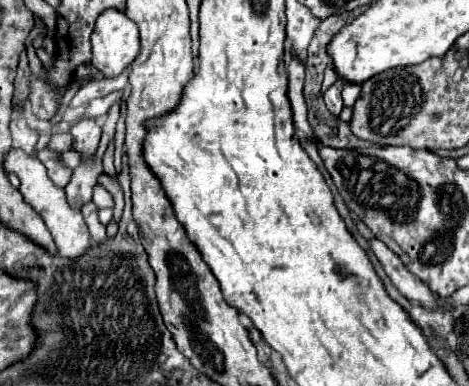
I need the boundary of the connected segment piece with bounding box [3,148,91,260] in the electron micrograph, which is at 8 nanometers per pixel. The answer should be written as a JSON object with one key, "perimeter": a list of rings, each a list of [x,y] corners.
{"perimeter":[[[13,148],[13,150],[7,152],[7,156],[3,160],[3,170],[5,170],[5,174],[15,174],[19,178],[21,196],[45,220],[45,224],[47,224],[47,228],[49,228],[49,232],[51,232],[51,236],[53,236],[53,240],[57,244],[59,256],[65,256],[65,258],[71,258],[71,260],[83,256],[89,250],[89,246],[91,246],[91,236],[89,236],[87,224],[85,224],[81,212],[75,212],[67,204],[65,190],[51,182],[51,178],[47,176],[47,168],[39,162],[39,158],[31,156],[31,154],[25,154],[19,148]]]}

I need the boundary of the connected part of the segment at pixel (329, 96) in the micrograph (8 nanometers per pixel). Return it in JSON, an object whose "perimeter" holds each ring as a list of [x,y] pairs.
{"perimeter":[[[337,80],[337,82],[325,92],[325,96],[323,96],[323,98],[325,98],[325,104],[327,104],[327,108],[329,108],[329,112],[331,112],[333,116],[339,116],[341,110],[343,110],[341,90],[343,90],[343,82]]]}

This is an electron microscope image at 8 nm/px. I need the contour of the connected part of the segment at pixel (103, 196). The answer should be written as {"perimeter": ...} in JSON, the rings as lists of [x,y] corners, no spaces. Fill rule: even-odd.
{"perimeter":[[[95,186],[95,190],[93,190],[93,204],[97,208],[113,208],[113,198],[103,186]]]}

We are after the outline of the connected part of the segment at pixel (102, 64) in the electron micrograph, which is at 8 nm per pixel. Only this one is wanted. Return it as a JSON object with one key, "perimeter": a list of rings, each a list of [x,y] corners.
{"perimeter":[[[109,8],[99,14],[91,34],[93,60],[91,64],[107,78],[119,76],[139,52],[139,32],[125,12]]]}

